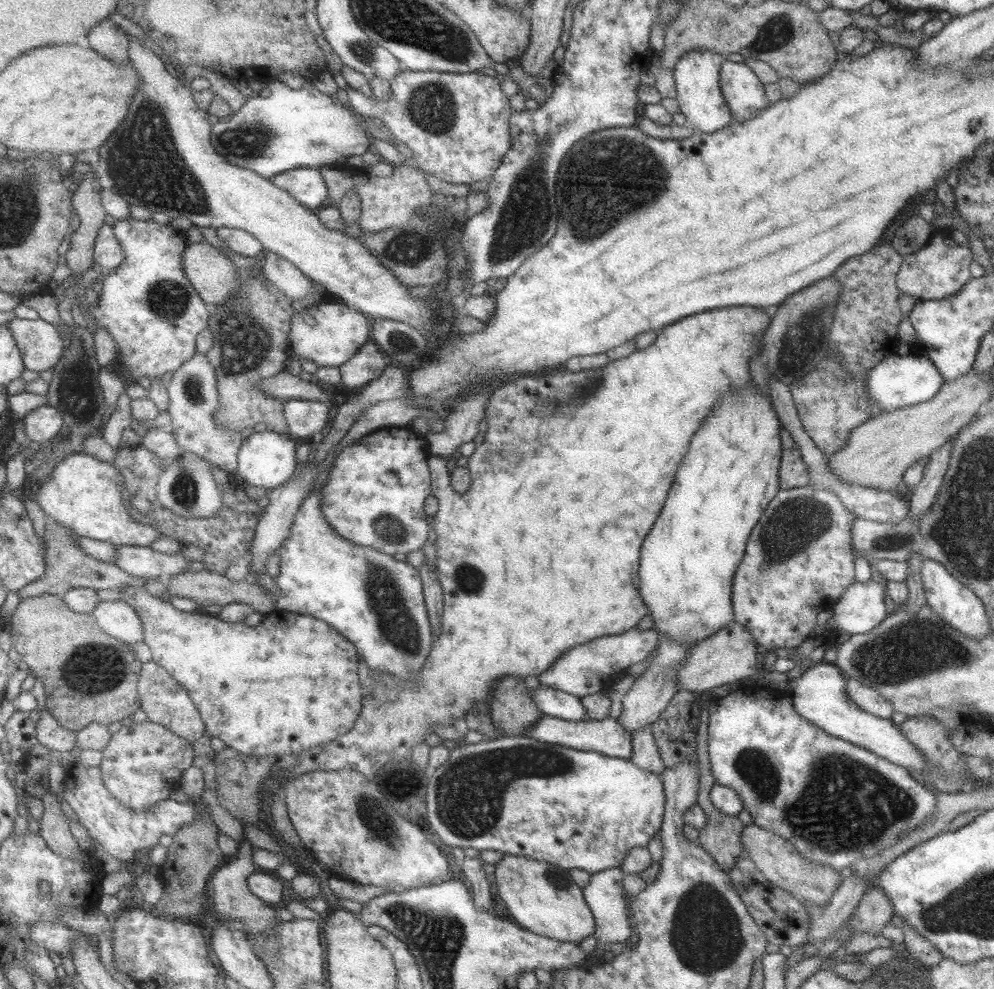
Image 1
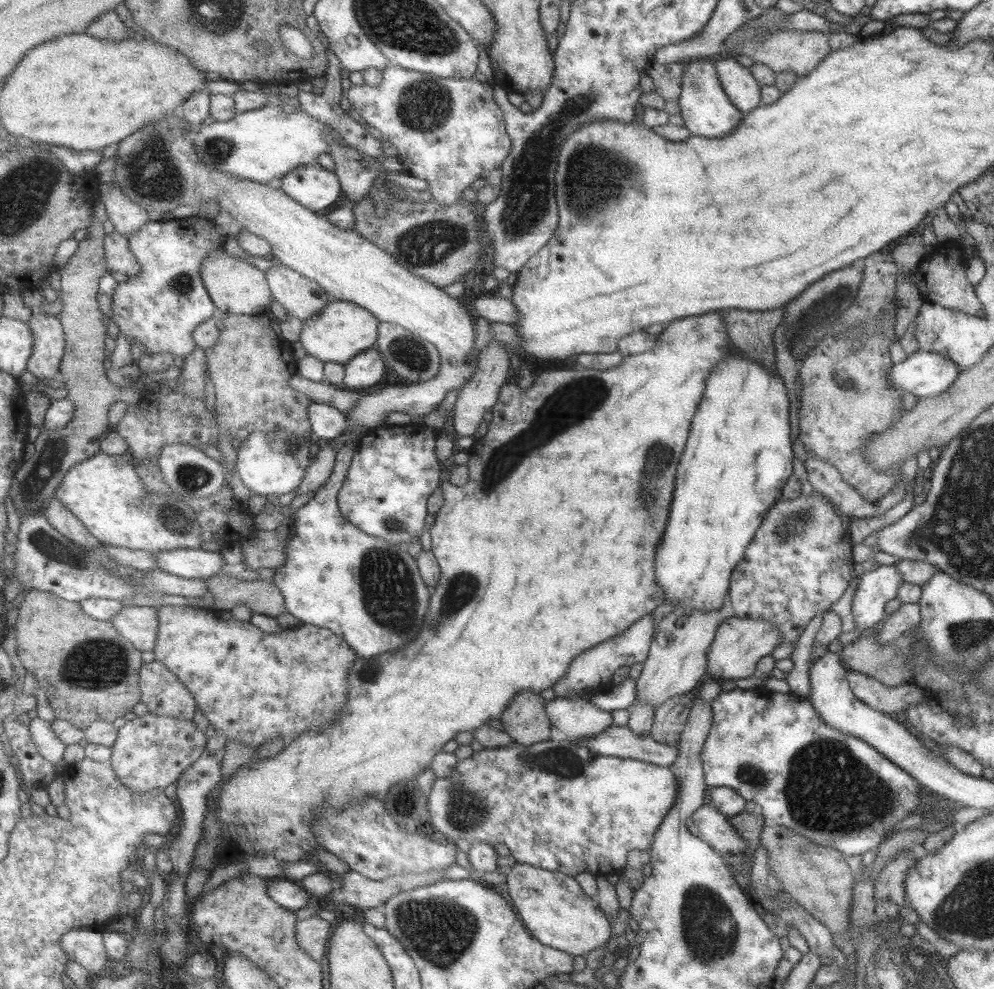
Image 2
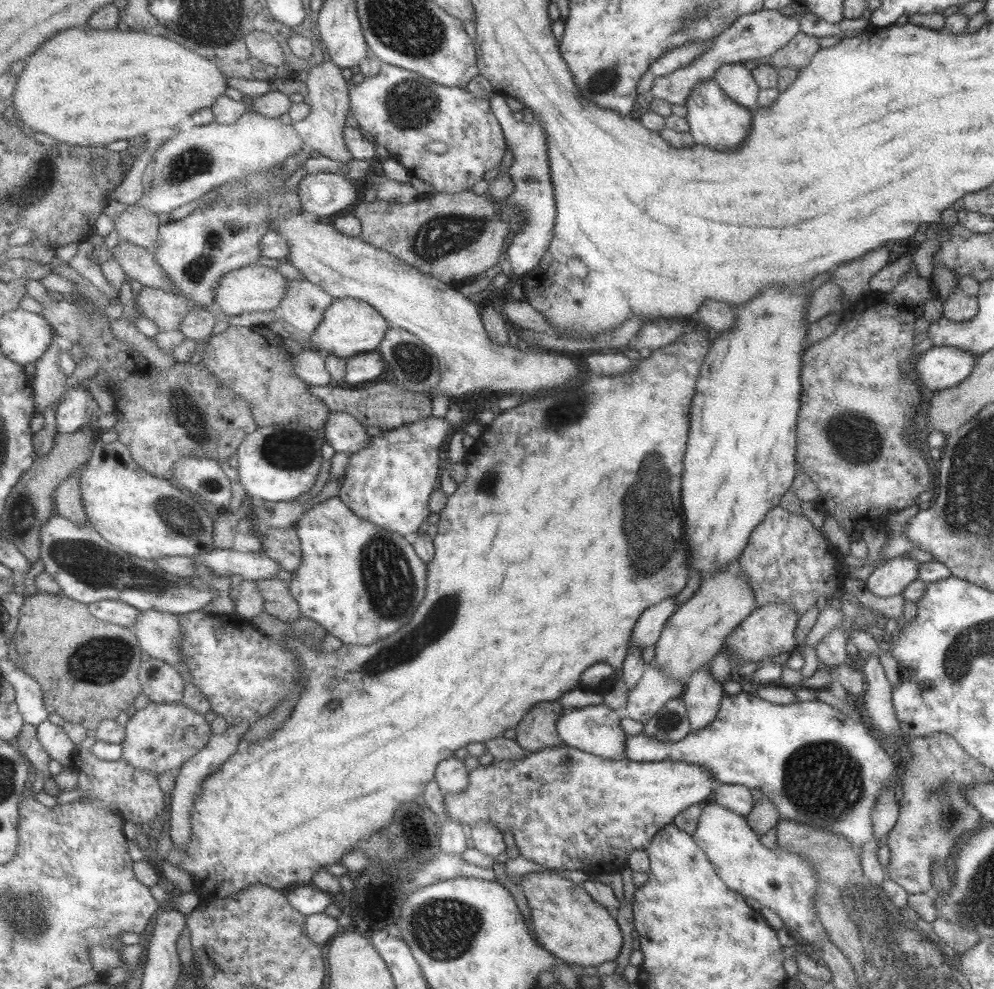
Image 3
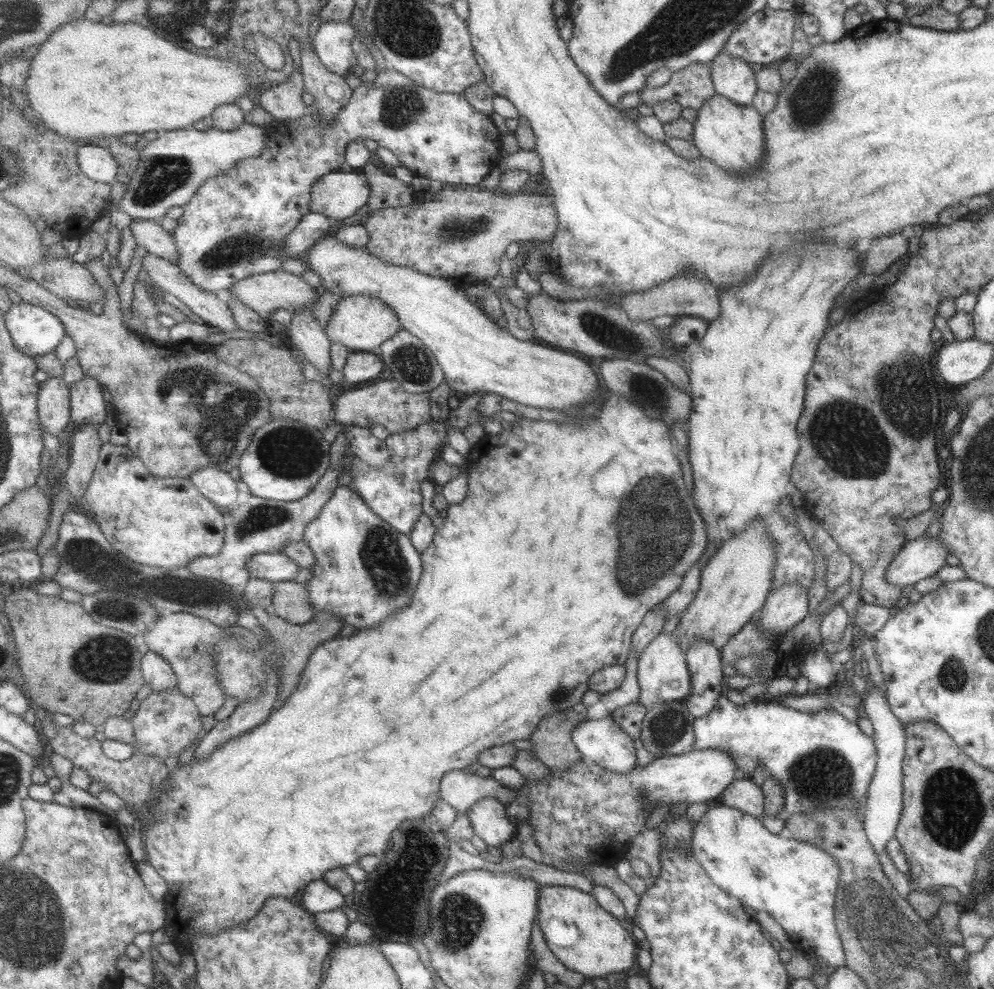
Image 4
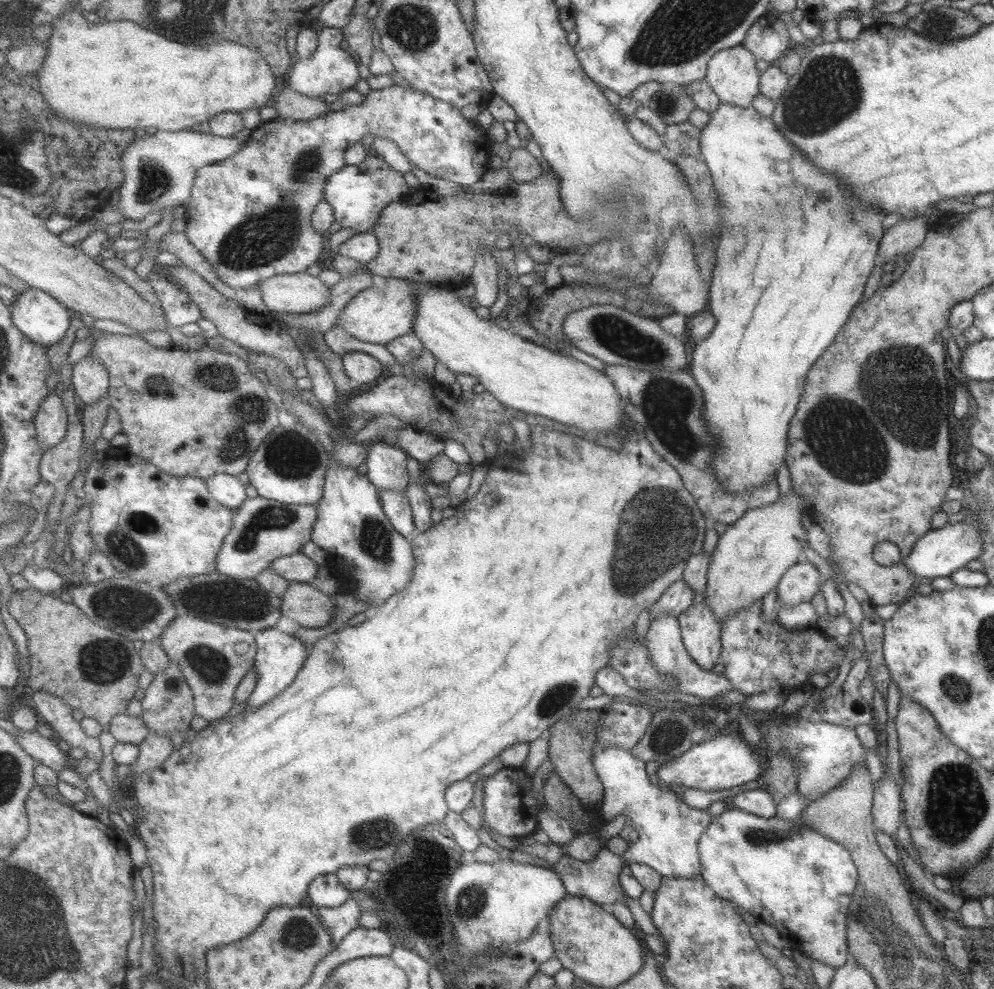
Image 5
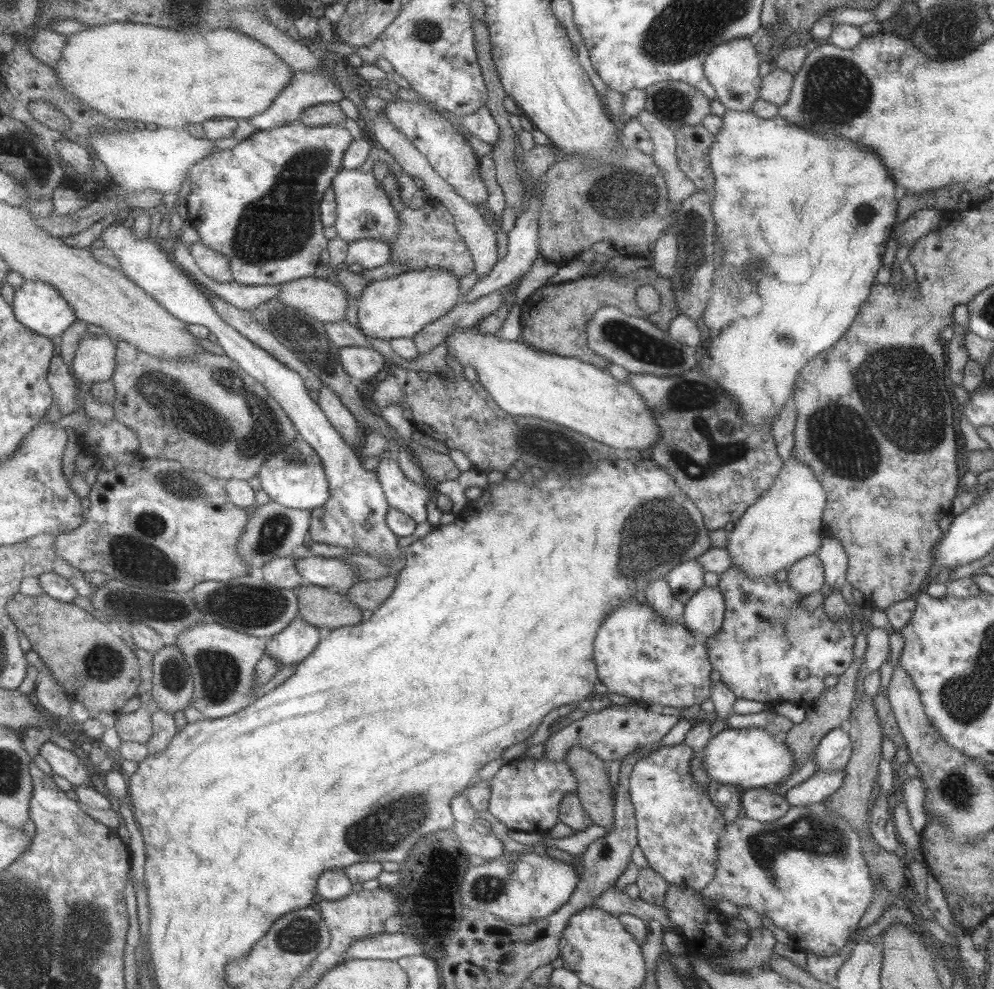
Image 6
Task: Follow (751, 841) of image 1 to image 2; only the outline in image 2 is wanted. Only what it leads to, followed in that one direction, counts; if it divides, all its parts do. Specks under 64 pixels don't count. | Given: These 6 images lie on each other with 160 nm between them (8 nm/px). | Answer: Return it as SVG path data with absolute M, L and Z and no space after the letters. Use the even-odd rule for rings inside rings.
M765 823L758 837L767 853L768 874L778 882L778 888L824 924L831 934L848 933L854 872L847 866L845 857L838 850L811 842L784 826Z

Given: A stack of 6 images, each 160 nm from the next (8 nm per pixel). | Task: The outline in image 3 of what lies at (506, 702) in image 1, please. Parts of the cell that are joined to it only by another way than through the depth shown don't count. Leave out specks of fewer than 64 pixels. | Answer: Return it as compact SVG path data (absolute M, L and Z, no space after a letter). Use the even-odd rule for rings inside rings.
M541 702L528 710L524 721L516 726L516 740L529 752L539 752L545 747L565 745L556 728L561 713L570 707L563 707L558 702Z

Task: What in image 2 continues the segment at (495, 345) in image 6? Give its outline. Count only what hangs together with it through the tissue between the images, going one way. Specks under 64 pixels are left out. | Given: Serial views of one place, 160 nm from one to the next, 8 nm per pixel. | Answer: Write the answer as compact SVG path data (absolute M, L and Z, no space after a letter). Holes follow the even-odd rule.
M181 111L175 112L174 115L162 118L159 122L145 126L137 130L137 134L131 134L131 138L125 138L125 142L119 144L116 148L115 160L115 186L125 194L131 201L141 204L147 211L158 211L161 213L173 212L177 207L185 209L194 209L197 216L203 219L214 220L209 216L209 212L203 210L203 204L218 202L220 212L227 212L229 217L234 219L244 231L252 232L257 236L269 240L271 249L273 249L273 259L280 261L282 264L290 266L293 270L299 271L306 277L316 280L327 291L333 299L346 300L347 302L356 302L359 306L365 307L371 314L377 316L382 322L393 322L411 330L421 338L427 339L435 344L442 356L442 365L435 378L431 378L425 383L419 383L417 386L385 387L378 392L372 392L360 398L357 404L346 412L348 425L343 434L343 439L333 439L329 441L328 446L323 447L313 459L313 464L309 466L305 478L301 481L299 494L309 494L309 492L318 491L333 474L337 463L337 449L349 437L349 434L357 426L366 426L368 430L373 427L383 425L384 418L389 412L404 412L410 416L421 416L429 414L439 406L441 401L453 389L463 388L467 382L472 379L478 367L478 359L473 362L473 344L475 344L475 322L477 318L471 316L469 305L463 304L457 297L451 298L447 292L439 286L435 286L428 279L421 278L420 275L413 274L413 271L407 270L401 263L394 258L383 247L377 246L376 243L370 242L364 235L359 234L356 230L344 230L331 220L308 207L302 206L296 199L291 198L282 189L275 190L269 184L253 182L253 180L243 180L243 178L233 178L231 174L225 174L206 165L205 161L199 156L196 149L195 135L191 135L191 123L183 117Z

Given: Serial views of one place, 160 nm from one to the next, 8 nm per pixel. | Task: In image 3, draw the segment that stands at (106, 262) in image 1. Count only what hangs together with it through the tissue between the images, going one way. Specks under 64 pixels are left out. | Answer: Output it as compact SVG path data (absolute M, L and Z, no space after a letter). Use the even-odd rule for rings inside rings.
M120 240L113 249L113 253L115 254L114 260L121 264L130 279L168 292L176 291L169 275L157 263L153 251Z

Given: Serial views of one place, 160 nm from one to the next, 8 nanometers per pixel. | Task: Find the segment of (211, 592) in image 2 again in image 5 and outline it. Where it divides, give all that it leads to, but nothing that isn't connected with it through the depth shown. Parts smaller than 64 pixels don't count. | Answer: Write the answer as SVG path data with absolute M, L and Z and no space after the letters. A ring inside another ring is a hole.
M292 581L288 591L282 596L282 613L301 627L319 628L333 620L334 598L311 586L311 582Z

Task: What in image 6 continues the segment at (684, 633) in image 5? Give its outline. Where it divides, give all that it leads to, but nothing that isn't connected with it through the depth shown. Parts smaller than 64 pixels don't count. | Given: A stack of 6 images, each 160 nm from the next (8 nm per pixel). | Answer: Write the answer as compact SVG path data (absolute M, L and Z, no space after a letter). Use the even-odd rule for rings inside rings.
M703 585L684 604L682 625L699 641L717 634L724 617L724 600L718 587Z

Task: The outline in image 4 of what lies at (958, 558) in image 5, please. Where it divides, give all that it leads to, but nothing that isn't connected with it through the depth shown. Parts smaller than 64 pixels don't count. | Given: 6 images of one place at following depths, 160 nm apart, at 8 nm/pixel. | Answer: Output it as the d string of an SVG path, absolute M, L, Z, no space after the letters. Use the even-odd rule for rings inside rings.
M922 535L907 541L885 567L884 581L899 588L914 585L918 580L933 576L945 565L948 554L948 546L938 538Z

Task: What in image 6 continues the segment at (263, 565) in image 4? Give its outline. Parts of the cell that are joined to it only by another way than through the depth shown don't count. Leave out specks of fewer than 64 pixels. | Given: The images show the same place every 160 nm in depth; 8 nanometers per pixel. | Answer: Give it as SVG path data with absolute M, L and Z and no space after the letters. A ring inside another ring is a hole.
M312 555L303 557L296 562L296 567L305 578L305 583L332 588L346 592L349 587L356 585L359 580L350 565L339 557L327 558Z

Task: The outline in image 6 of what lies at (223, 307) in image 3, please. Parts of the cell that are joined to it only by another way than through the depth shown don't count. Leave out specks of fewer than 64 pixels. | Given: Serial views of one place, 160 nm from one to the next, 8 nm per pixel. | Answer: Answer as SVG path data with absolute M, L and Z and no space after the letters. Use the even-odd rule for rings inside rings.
M314 275L283 283L277 297L284 302L284 306L303 309L307 315L323 323L345 322L349 306L345 291L326 278Z

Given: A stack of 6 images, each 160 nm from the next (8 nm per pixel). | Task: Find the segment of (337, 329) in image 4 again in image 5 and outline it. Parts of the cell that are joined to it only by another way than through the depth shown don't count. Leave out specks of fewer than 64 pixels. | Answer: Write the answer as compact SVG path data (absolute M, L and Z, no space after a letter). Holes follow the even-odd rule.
M409 278L381 279L372 287L362 290L346 306L340 326L349 334L365 342L389 344L396 338L413 332L417 320L418 294L423 287L435 285L435 282L415 282Z

